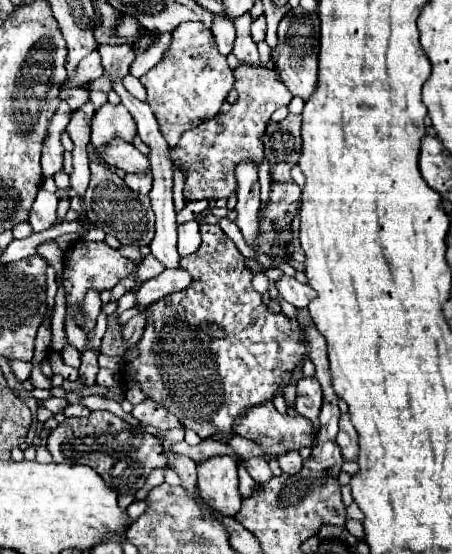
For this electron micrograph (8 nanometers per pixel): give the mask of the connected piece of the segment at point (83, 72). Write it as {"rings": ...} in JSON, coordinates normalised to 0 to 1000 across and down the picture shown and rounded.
{"rings":[[[204,94],[195,105],[186,105],[177,112],[177,123],[168,126],[168,141],[150,144],[146,155],[150,159],[168,159],[173,148],[190,148],[190,144],[212,144],[217,137],[230,134],[230,123],[221,116],[221,97],[217,94]]]}

